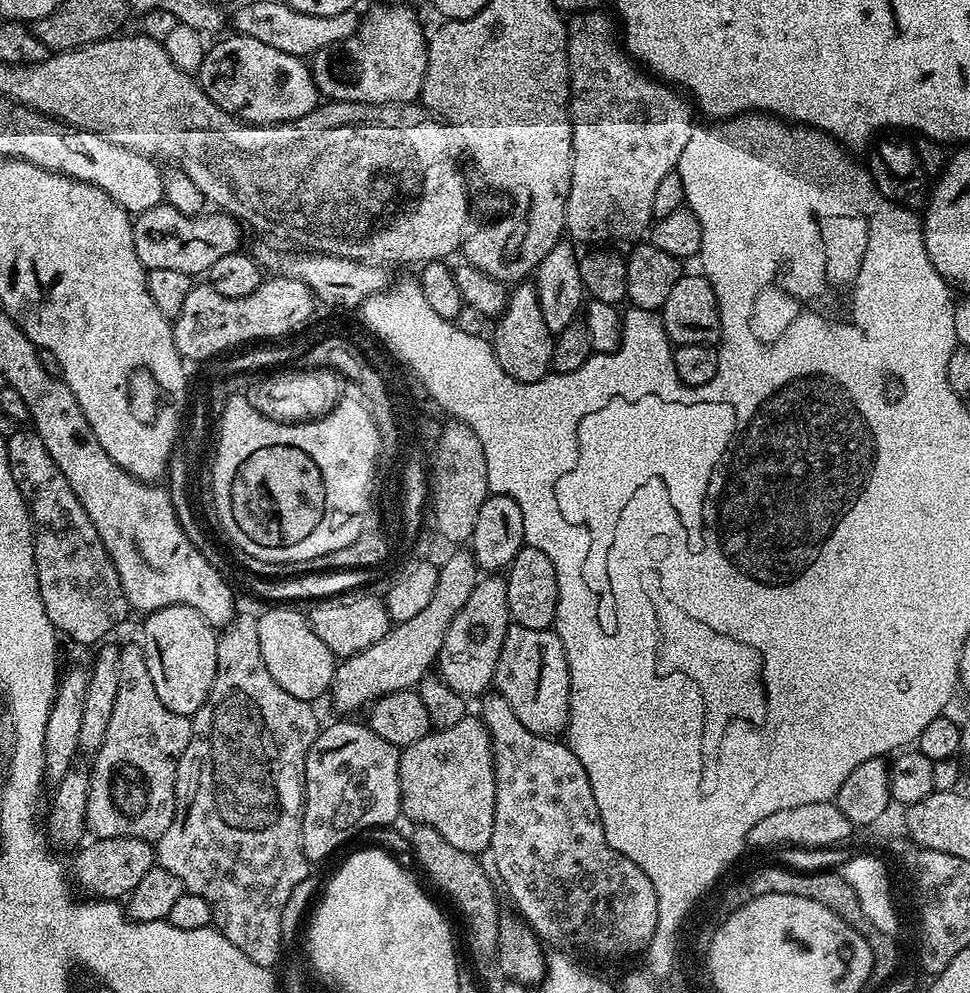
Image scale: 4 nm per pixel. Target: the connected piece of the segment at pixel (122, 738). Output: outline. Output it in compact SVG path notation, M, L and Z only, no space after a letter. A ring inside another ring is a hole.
M121 647L114 714L110 714L106 738L90 767L87 831L101 840L123 836L149 842L160 840L174 818L176 771L191 737L191 719L162 706L154 682L150 682L143 651L139 647Z

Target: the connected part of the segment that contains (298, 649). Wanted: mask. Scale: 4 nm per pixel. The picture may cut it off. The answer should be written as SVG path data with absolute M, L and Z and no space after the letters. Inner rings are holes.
M268 606L264 613L259 613L256 625L258 626L258 646L262 650L262 662L266 662L266 670L270 670L270 678L286 690L286 694L294 694L294 698L302 698L309 702L316 702L320 695L327 693L332 686L332 679L336 677L337 657L314 634L312 623L308 621L303 611L299 612L296 606Z

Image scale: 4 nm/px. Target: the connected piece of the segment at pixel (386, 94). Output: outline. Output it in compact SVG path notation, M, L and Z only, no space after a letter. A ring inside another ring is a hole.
M384 4L381 8L376 8L367 17L361 19L360 27L356 29L349 40L344 41L339 46L324 49L323 52L316 53L311 57L310 67L312 70L312 80L316 84L317 93L321 97L327 98L329 101L335 102L345 100L346 102L354 102L355 104L410 104L420 100L420 91L422 90L422 82L426 74L426 62L428 61L428 41L426 39L426 28L420 25L420 20L408 8L395 8L392 4Z

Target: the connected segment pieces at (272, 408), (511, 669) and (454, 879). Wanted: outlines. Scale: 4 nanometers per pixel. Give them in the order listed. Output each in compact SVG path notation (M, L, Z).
M300 368L296 372L288 370L272 370L260 374L251 381L246 395L250 406L258 410L266 418L278 420L286 424L321 420L326 414L335 410L342 399L340 384L342 380L335 372L326 368Z
M512 624L502 642L502 654L498 654L494 688L510 702L510 710L518 714L518 722L534 735L556 738L567 729L570 670L555 631L530 630L521 624Z
M421 824L410 832L414 860L424 867L424 872L456 903L458 911L464 915L464 936L468 939L468 952L472 955L471 963L477 969L488 968L497 963L500 951L500 904L496 901L496 888L493 877L479 864L477 857L470 852L458 850L458 846L450 846L438 830Z

